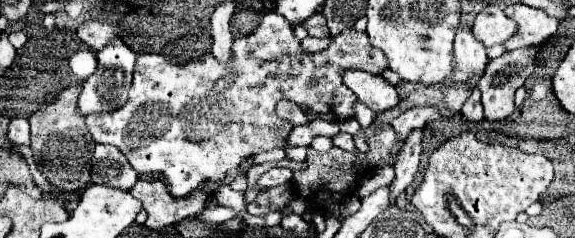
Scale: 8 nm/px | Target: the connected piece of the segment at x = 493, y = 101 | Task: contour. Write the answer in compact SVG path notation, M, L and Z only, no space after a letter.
M508 51L502 57L492 59L486 69L488 73L478 83L486 119L500 121L514 111L514 93L532 73L534 59L534 51Z

